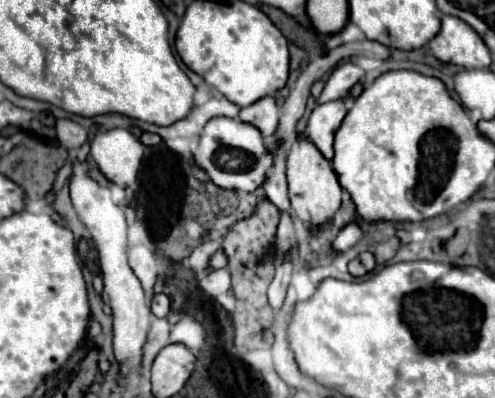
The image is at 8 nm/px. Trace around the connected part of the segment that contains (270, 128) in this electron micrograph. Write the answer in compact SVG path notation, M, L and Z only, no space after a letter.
M265 96L259 102L255 102L247 108L241 108L239 120L251 122L251 126L259 128L263 138L269 138L279 124L279 108L271 96Z

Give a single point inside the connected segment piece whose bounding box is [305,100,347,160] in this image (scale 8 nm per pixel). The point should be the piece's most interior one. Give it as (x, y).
(326, 118)

